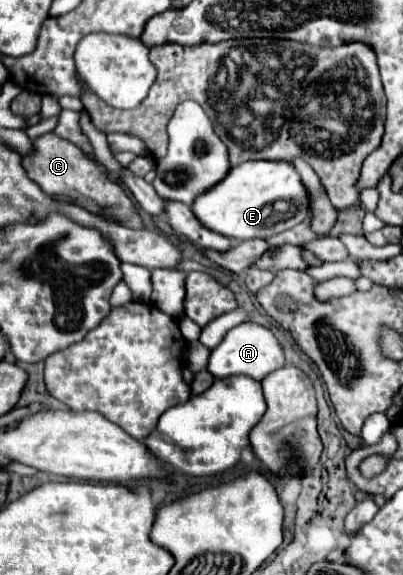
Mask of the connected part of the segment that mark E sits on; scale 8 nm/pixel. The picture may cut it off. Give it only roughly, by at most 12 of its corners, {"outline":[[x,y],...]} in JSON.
{"outline":[[248,160],[196,196],[204,228],[238,242],[308,218],[292,162]]}

